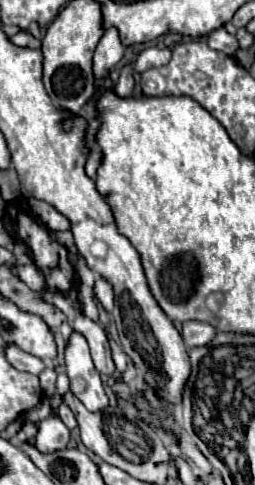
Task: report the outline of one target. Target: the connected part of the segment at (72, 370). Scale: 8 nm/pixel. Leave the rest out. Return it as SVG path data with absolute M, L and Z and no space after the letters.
M74 332L68 340L66 348L66 372L70 378L70 392L90 410L100 412L108 406L108 396L104 392L104 384L100 380L98 370L92 364L90 350L86 346L86 340Z

